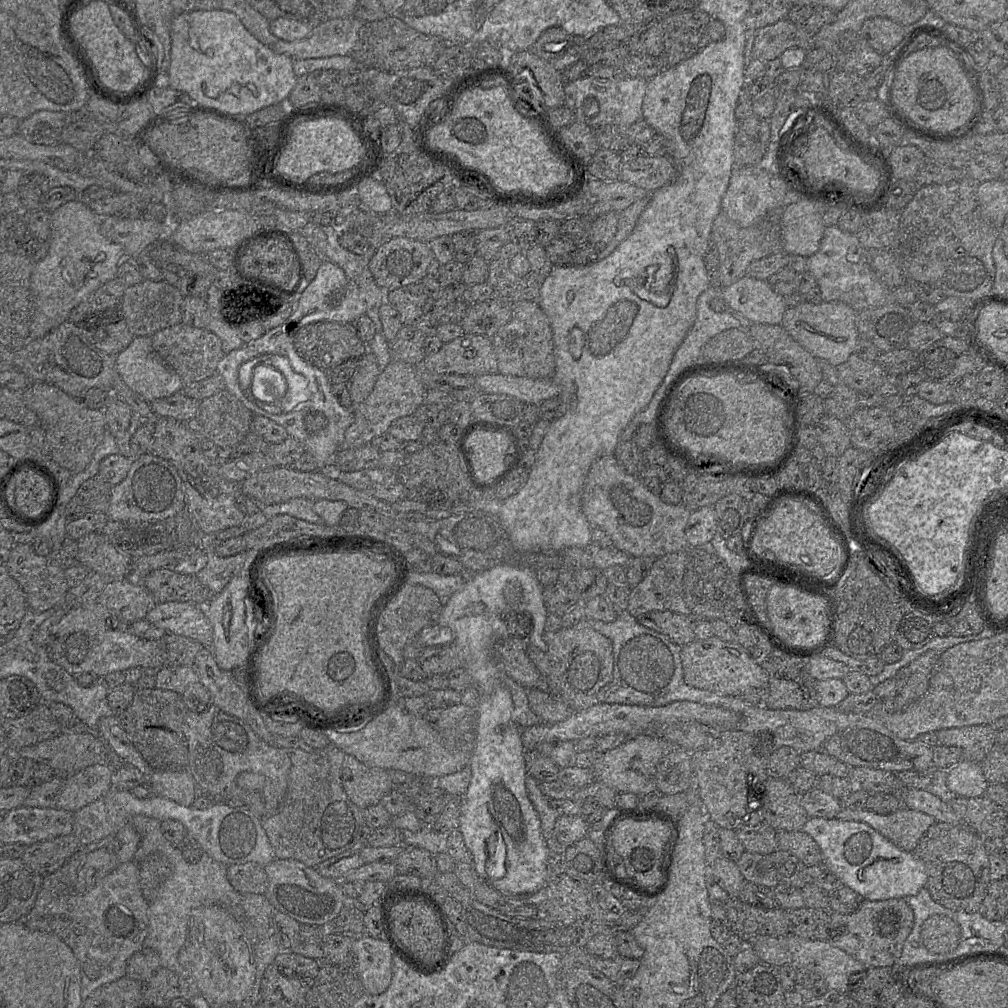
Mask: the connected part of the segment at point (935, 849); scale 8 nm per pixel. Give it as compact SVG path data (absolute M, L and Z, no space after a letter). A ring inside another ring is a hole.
M935 822L921 836L913 853L922 860L926 868L928 889L932 899L954 911L978 912L985 898L990 881L989 842L965 824L952 825Z

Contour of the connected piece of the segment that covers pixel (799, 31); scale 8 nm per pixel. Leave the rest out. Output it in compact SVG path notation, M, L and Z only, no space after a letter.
M784 18L756 31L753 59L770 62L788 49L801 48L809 51L814 47L813 35Z

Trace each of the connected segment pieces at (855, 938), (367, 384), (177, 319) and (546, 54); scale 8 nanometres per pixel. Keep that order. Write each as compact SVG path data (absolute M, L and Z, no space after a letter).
M903 898L880 901L863 900L859 908L850 914L830 912L830 929L828 941L853 958L862 962L866 968L894 967L901 955L904 941L910 934L914 924L914 913Z
M369 350L359 359L348 382L353 405L363 402L371 394L381 370L376 356Z
M143 280L137 285L126 287L119 312L135 337L152 336L160 330L182 322L181 304L183 299L180 291L164 280Z
M550 27L540 35L530 50L544 60L554 61L563 56L572 44L583 41L583 37L568 34L562 28Z

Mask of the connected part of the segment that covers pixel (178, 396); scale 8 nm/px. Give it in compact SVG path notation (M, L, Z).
M179 392L170 397L154 400L150 402L150 406L159 418L187 422L196 417L200 402Z

